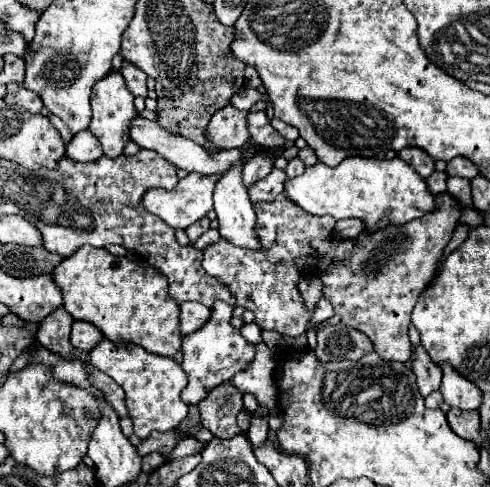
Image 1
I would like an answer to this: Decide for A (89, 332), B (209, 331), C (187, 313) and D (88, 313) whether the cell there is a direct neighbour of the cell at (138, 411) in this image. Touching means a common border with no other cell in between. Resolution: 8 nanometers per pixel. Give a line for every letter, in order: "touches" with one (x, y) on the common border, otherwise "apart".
A: touches (94, 347)
B: touches (185, 385)
C: apart
D: touches (137, 345)

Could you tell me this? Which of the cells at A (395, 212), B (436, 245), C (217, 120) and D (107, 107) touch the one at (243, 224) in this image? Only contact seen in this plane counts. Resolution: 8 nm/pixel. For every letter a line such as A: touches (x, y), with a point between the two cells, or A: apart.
A: apart
B: touches (254, 232)
C: touches (228, 148)
D: touches (130, 126)

